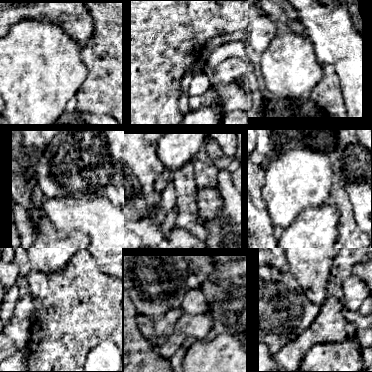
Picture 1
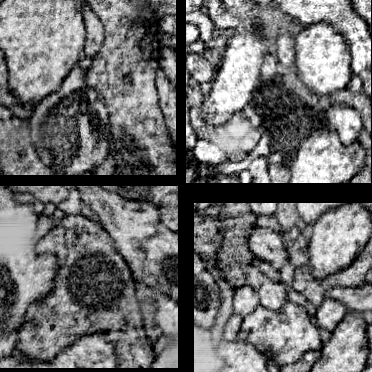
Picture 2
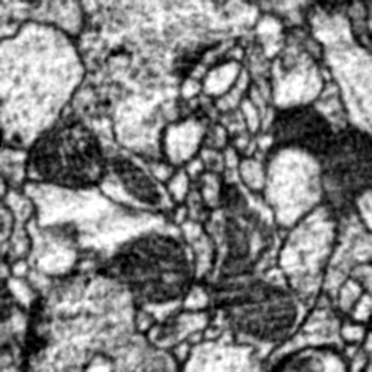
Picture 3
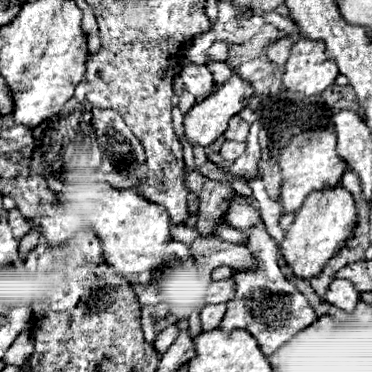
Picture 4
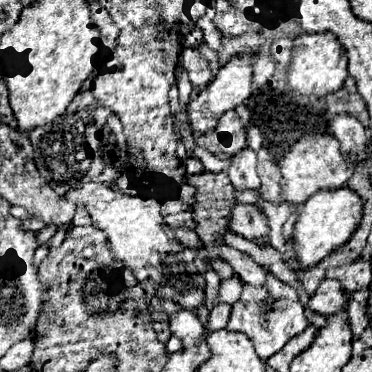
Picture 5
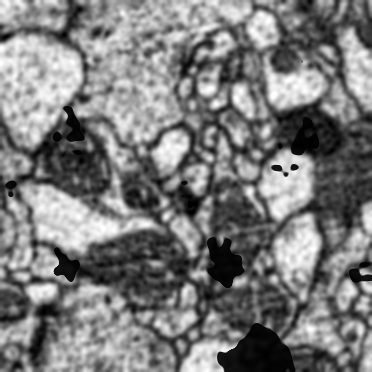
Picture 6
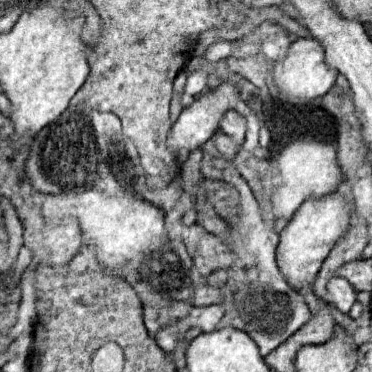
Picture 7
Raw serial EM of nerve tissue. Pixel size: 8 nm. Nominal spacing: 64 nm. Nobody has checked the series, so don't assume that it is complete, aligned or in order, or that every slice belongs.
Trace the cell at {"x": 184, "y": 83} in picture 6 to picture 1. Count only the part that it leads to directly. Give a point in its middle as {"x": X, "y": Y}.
{"x": 201, "y": 83}

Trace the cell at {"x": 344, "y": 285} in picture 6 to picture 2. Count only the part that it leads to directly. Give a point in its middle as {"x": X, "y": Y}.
{"x": 330, "y": 315}

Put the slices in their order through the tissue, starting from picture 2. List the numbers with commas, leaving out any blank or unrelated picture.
2, 5, 4, 7, 1, 3, 6

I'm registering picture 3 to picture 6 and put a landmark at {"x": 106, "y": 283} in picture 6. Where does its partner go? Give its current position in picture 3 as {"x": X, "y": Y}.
{"x": 107, "y": 282}

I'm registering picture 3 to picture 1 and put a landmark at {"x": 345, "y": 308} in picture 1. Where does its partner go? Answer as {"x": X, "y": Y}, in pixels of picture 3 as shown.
{"x": 338, "y": 311}

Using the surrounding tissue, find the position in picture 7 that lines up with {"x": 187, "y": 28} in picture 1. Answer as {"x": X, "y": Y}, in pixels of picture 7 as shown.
{"x": 181, "y": 28}

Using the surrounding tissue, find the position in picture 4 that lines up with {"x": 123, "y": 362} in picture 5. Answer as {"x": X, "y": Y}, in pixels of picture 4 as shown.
{"x": 115, "y": 366}

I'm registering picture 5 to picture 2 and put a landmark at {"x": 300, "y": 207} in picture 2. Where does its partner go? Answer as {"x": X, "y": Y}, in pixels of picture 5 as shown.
{"x": 291, "y": 187}

